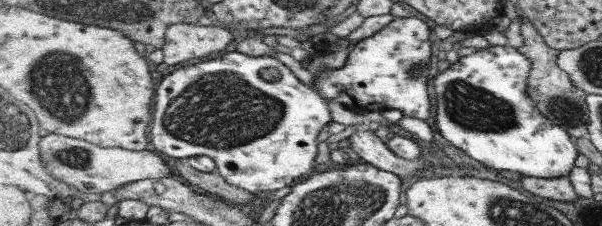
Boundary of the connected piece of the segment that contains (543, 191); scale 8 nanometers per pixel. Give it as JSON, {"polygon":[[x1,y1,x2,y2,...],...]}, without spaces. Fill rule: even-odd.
{"polygon":[[512,172,514,176,521,178,521,186,527,194,534,194,540,197,560,200,574,201,579,194,569,177,558,177,557,179,539,179,535,176,526,176,519,172]]}

